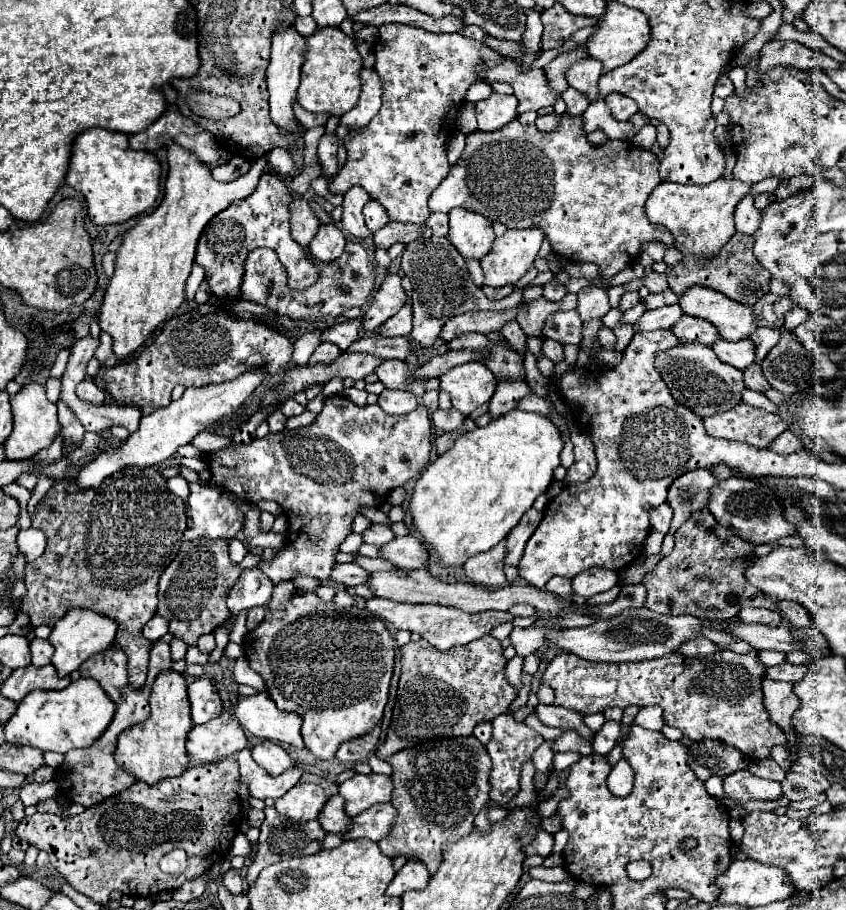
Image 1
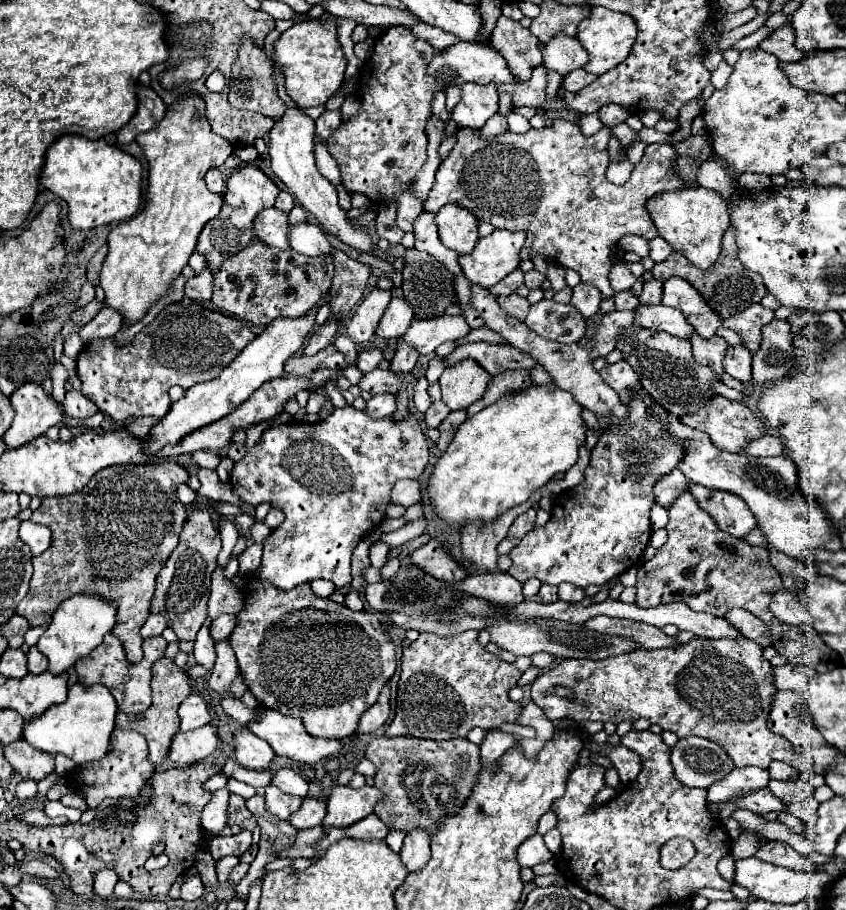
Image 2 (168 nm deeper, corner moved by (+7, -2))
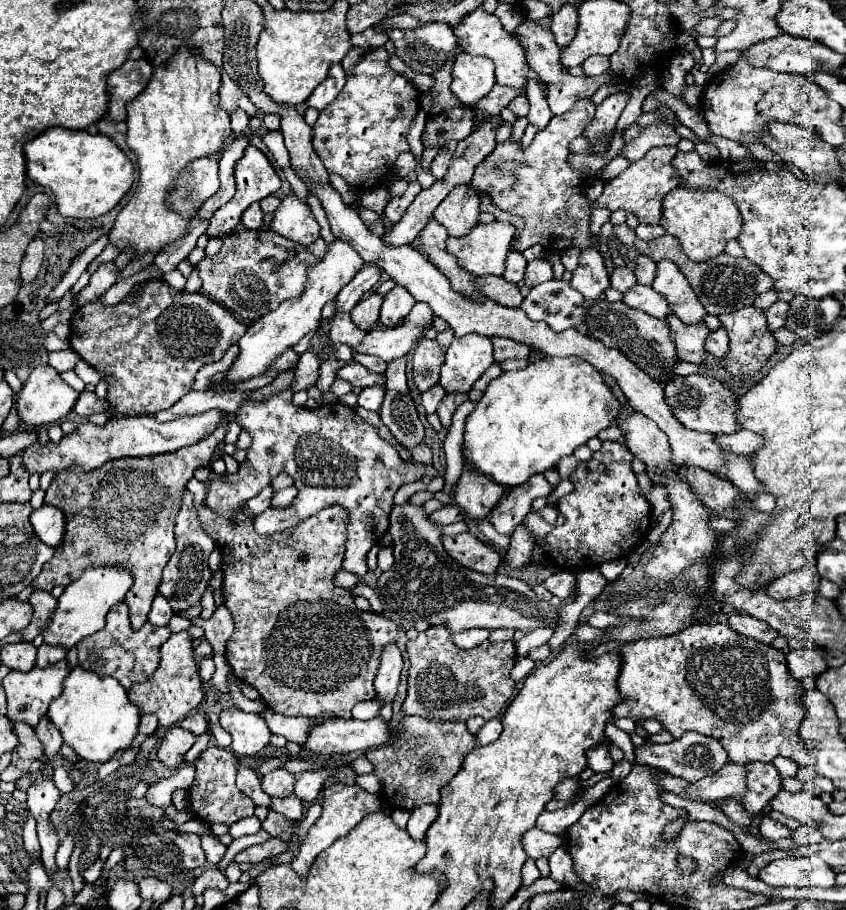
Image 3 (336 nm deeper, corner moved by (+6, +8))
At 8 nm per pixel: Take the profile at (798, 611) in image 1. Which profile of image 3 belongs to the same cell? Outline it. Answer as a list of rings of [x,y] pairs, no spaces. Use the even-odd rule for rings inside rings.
[[[813,565],[809,567],[803,567],[799,571],[791,571],[775,581],[771,581],[767,585],[767,595],[781,601],[781,599],[791,599],[791,597],[797,597],[801,593],[809,593],[809,591],[817,591],[817,585],[815,585],[815,575],[817,575],[817,569]]]

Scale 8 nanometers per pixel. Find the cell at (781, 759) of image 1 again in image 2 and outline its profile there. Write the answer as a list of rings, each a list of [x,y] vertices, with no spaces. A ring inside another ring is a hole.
[[[772,761],[770,767],[768,767],[768,771],[770,771],[772,779],[780,779],[780,781],[794,781],[794,779],[798,779],[796,769],[792,769],[784,761]]]

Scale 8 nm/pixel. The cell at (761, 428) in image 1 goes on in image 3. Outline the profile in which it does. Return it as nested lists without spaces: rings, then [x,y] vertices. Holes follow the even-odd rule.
[[[687,375],[687,377],[675,377],[671,379],[671,383],[665,385],[665,399],[667,405],[671,407],[675,419],[679,419],[679,423],[683,423],[689,429],[695,431],[703,431],[703,433],[735,433],[739,431],[739,423],[737,423],[737,401],[735,395],[723,387],[719,381],[715,381],[713,377],[705,377],[705,375]]]

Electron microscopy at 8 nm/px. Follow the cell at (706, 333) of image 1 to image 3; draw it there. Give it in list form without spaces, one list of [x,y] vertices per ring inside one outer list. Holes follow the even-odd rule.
[[[639,283],[631,287],[631,291],[623,293],[623,303],[627,303],[633,309],[645,311],[657,319],[665,319],[671,313],[667,301],[657,291],[653,291],[647,285],[639,285]]]

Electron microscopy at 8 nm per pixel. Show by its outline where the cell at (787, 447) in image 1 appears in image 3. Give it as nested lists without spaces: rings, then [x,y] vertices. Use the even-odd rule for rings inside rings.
[[[737,431],[733,435],[715,435],[715,441],[719,443],[719,447],[727,453],[735,453],[735,455],[749,455],[753,451],[757,451],[763,443],[763,437],[751,431]]]

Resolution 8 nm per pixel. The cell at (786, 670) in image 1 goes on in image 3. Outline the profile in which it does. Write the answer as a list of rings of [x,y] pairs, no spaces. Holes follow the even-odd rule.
[[[805,647],[787,653],[787,667],[797,681],[803,681],[809,675],[821,675],[827,669],[827,663],[815,651]]]

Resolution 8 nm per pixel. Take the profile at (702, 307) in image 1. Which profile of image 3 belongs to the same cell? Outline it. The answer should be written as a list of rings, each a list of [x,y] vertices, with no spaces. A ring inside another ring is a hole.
[[[671,261],[657,263],[657,275],[651,287],[667,299],[671,313],[675,313],[683,323],[693,325],[703,321],[705,309],[699,303],[687,279],[677,271],[675,263]]]

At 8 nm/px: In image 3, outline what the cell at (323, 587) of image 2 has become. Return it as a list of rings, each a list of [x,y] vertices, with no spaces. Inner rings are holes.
[[[343,571],[343,573],[339,573],[339,575],[337,575],[335,583],[337,583],[339,587],[343,587],[343,589],[351,589],[351,587],[357,587],[357,585],[361,583],[361,579],[359,579],[357,575],[353,575],[353,573]]]

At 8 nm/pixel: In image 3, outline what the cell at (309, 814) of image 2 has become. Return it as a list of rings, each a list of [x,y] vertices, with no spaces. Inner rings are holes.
[[[289,795],[283,799],[271,799],[271,811],[281,813],[283,817],[287,817],[291,821],[299,821],[301,813],[303,813],[303,803],[295,795]]]

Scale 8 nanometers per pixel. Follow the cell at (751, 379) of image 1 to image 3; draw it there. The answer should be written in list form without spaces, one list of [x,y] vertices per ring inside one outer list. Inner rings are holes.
[[[721,327],[717,331],[711,331],[711,335],[707,337],[707,343],[705,343],[705,351],[723,359],[729,351],[729,339],[727,339],[727,331]]]

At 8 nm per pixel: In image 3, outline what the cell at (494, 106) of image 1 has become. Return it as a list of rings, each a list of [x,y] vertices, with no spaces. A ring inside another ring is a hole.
[[[461,51],[453,63],[451,91],[465,105],[475,105],[495,85],[495,65],[491,59],[473,57]]]

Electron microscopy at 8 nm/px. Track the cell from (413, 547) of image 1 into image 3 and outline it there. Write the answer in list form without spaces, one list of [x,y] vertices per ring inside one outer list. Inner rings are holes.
[[[463,533],[457,537],[443,537],[443,545],[457,563],[479,573],[495,573],[499,571],[503,561],[503,557],[493,545],[481,543],[471,533]]]

